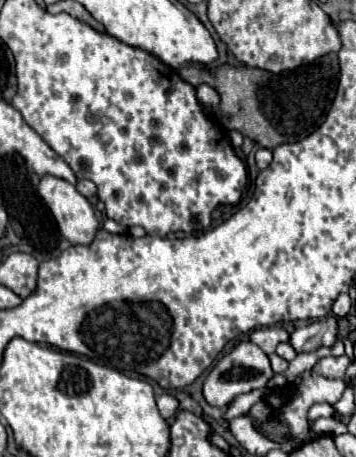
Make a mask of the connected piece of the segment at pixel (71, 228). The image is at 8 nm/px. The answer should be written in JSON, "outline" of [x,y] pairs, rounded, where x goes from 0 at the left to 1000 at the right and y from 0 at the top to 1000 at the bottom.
{"outline":[[[115,385],[104,411],[143,460],[166,508],[199,534],[256,534],[278,486],[250,438],[228,429],[205,403],[160,385]]]}

